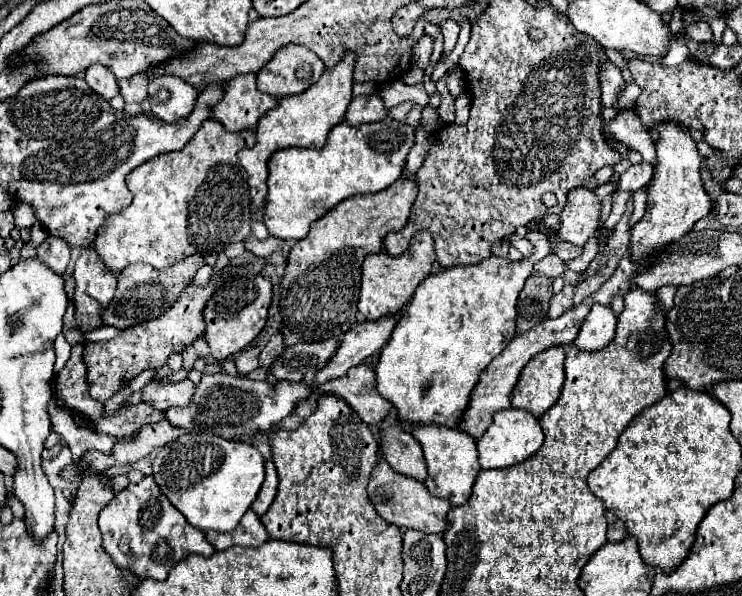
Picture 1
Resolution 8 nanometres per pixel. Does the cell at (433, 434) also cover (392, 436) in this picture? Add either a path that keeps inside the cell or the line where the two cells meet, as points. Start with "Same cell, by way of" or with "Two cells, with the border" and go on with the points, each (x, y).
Two cells, with the border (410, 432), (417, 439), (417, 442), (420, 443), (421, 450), (424, 454), (424, 459), (427, 467), (427, 476), (424, 482)

